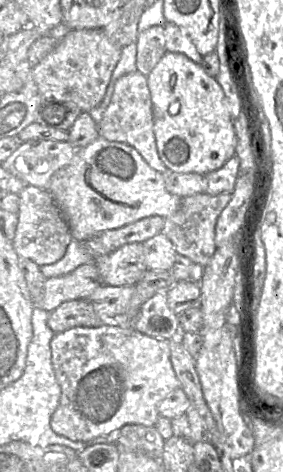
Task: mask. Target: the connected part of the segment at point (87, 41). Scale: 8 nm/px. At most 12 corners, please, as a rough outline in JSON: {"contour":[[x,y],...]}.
{"contour":[[102,29],[71,30],[32,67],[44,100],[90,112],[121,47]]}

